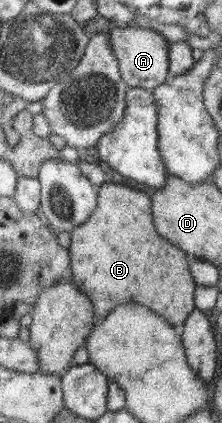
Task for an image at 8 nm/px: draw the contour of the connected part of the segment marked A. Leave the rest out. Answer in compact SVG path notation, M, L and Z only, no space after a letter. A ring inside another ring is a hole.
M116 26L108 31L108 45L118 61L118 72L127 88L143 88L152 91L169 76L167 40L152 29L136 26Z

